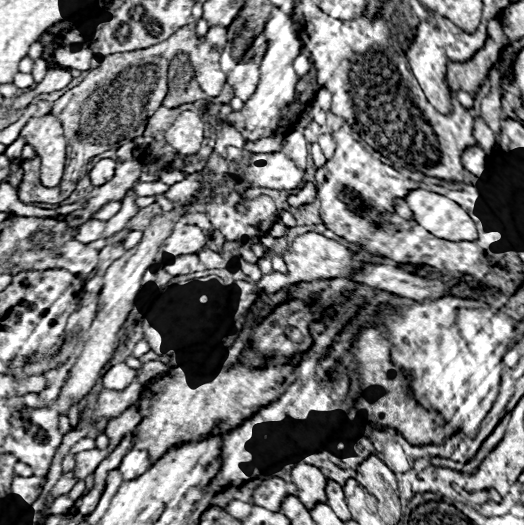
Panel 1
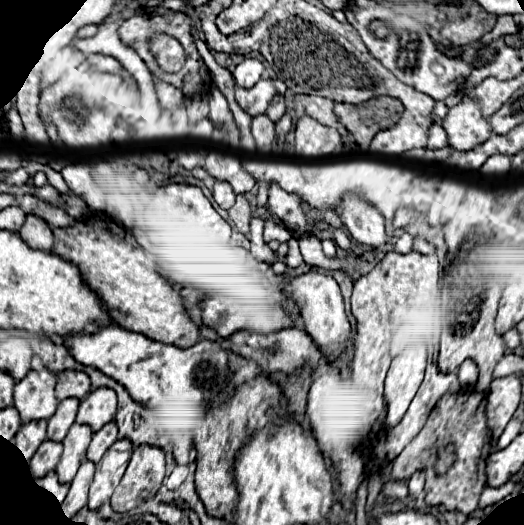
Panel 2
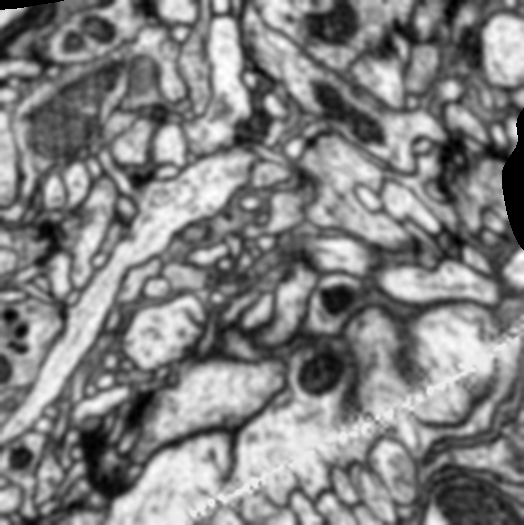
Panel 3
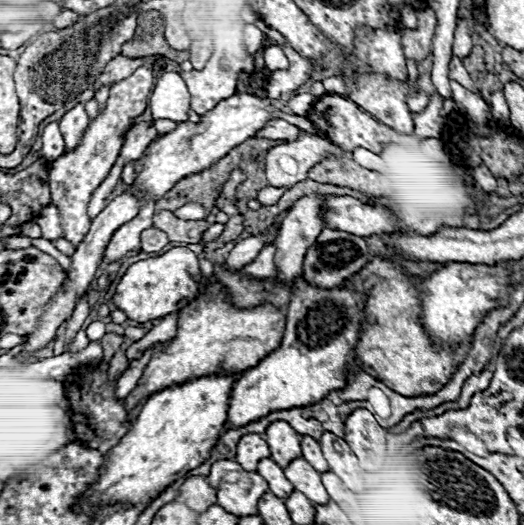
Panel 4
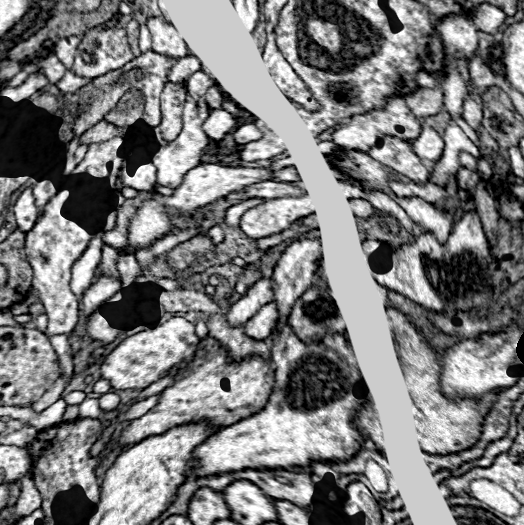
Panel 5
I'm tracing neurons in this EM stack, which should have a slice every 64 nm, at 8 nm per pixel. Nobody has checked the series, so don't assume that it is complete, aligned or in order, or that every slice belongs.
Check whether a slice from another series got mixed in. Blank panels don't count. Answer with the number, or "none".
none

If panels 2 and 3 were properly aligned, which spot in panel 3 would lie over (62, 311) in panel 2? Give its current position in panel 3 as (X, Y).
(192, 482)

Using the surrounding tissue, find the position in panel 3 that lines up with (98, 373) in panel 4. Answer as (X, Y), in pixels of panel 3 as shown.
(107, 422)

